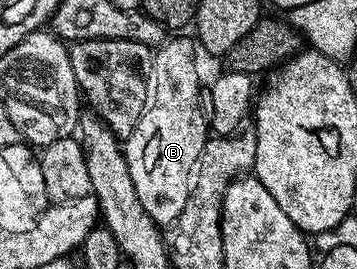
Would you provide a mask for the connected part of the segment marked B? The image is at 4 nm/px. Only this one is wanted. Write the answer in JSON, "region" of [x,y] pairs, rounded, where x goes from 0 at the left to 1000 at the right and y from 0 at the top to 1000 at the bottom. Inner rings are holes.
{"region":[[[521,134],[468,138],[465,152],[429,190],[420,294],[409,301],[415,390],[392,431],[381,476],[347,528],[353,606],[370,654],[370,684],[381,684],[381,729],[392,729],[403,788],[426,803],[426,818],[445,848],[485,844],[504,788],[515,788],[515,758],[527,758],[532,725],[532,665],[543,654],[560,565],[583,509],[580,428],[569,413],[566,424],[555,413],[555,230],[543,219],[546,160],[532,160],[510,138]]]}

